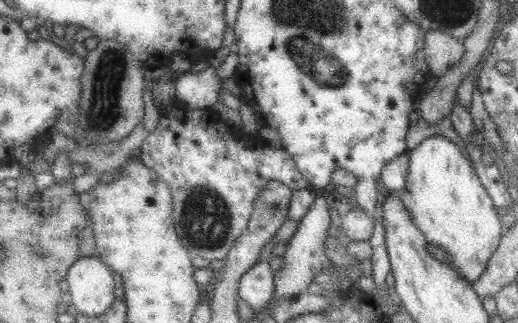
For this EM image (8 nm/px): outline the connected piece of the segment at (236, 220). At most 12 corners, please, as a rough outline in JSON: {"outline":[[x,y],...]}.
{"outline":[[177,100],[142,158],[197,257],[227,259],[294,157]]}

